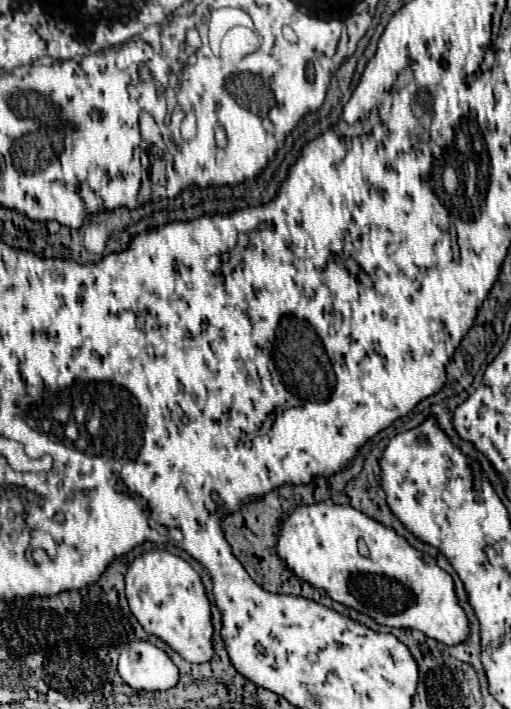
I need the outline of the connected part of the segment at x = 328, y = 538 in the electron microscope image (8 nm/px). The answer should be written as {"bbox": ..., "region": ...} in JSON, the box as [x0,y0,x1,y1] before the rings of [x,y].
{"bbox":[274,503,468,645],"region":[[[314,503],[296,507],[288,517],[280,521],[274,549],[276,555],[286,563],[286,569],[296,579],[312,585],[314,589],[324,589],[332,601],[342,603],[358,613],[370,615],[378,625],[416,629],[426,637],[446,645],[456,645],[460,643],[460,639],[464,639],[464,635],[468,635],[468,619],[458,605],[452,577],[436,563],[424,563],[422,553],[408,545],[406,539],[398,537],[394,529],[376,523],[374,519],[350,505]]]}

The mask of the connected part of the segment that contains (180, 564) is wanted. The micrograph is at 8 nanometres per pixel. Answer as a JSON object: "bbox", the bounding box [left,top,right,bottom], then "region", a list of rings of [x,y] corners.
{"bbox":[126,551,212,663],"region":[[[148,551],[140,555],[126,573],[126,597],[130,611],[136,615],[144,631],[166,641],[190,663],[212,659],[210,601],[200,575],[184,559],[168,551]]]}

